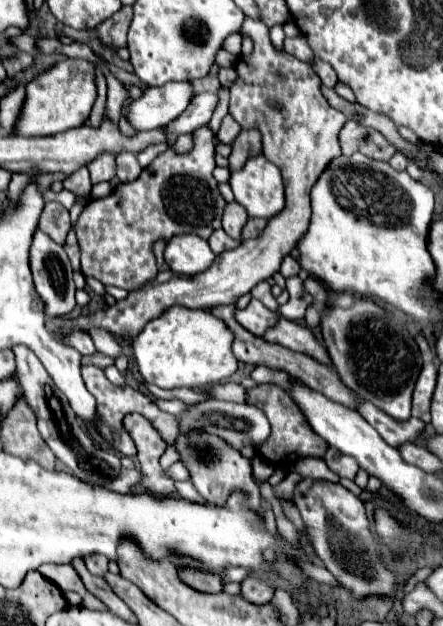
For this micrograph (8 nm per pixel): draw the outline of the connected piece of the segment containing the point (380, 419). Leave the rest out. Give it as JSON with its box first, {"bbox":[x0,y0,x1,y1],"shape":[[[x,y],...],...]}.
{"bbox":[357,402,425,448],"shape":[[[361,402],[361,406],[357,410],[381,434],[381,438],[385,438],[385,442],[393,448],[399,448],[407,442],[415,442],[425,430],[425,422],[421,422],[419,418],[409,418],[407,422],[397,422],[397,420],[389,418],[383,410],[377,410],[377,406],[373,406],[371,402]]]}

